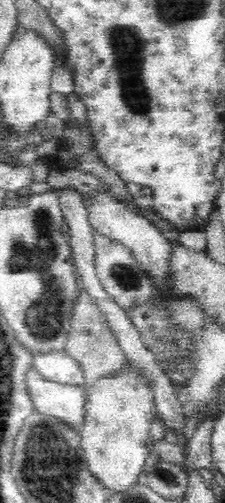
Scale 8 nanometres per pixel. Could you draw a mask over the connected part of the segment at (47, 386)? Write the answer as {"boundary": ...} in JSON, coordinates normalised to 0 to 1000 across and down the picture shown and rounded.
{"boundary":[[[151,724],[124,730],[116,767],[147,813],[289,835],[351,851],[369,837],[373,767],[298,765],[196,751]]]}

